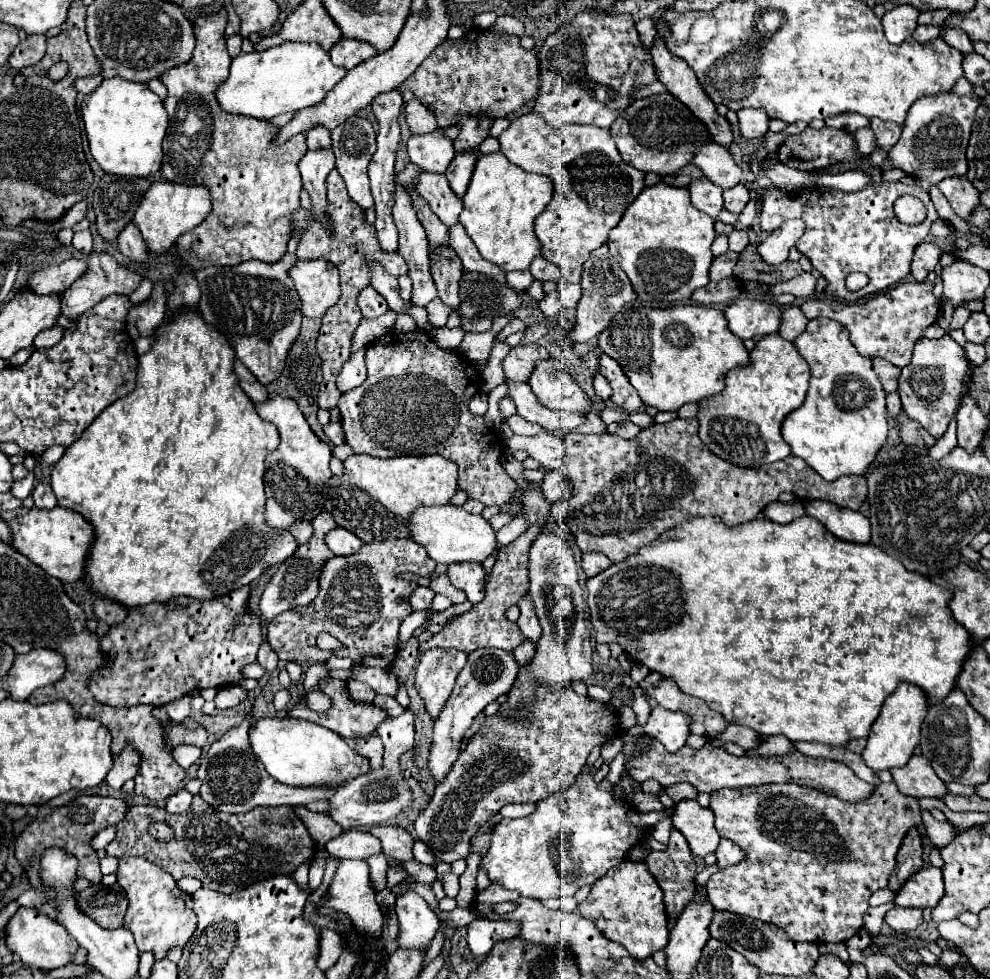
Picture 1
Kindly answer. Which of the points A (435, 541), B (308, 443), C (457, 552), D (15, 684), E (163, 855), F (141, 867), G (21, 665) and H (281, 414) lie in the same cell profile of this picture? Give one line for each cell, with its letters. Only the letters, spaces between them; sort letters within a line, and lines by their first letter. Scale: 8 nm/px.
A C
B H
D G
E
F

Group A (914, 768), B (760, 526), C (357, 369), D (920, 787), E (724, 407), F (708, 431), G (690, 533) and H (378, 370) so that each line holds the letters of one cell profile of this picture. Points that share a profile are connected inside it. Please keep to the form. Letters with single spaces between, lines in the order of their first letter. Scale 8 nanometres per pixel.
A D
B G
C
E F
H

